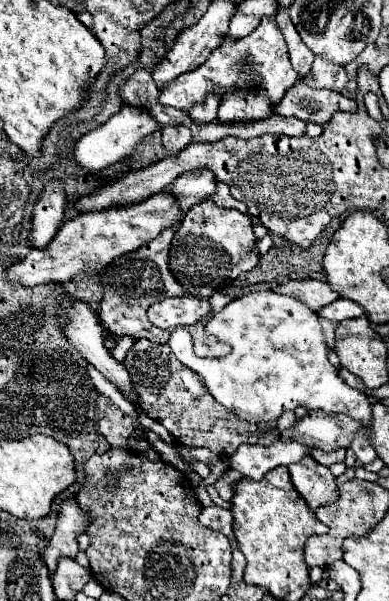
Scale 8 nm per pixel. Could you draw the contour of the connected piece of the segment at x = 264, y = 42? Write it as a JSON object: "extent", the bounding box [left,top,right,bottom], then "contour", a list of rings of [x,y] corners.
{"extent":[159,17,299,109],"contour":[[[267,17],[259,23],[259,27],[251,35],[237,41],[225,41],[219,49],[215,49],[215,53],[211,53],[211,57],[199,69],[183,73],[169,85],[159,89],[159,103],[163,107],[191,109],[191,105],[203,101],[207,93],[223,95],[229,89],[255,89],[255,87],[267,89],[271,103],[277,103],[297,79],[299,75],[293,71],[289,63],[283,33],[279,33],[275,17]]]}

